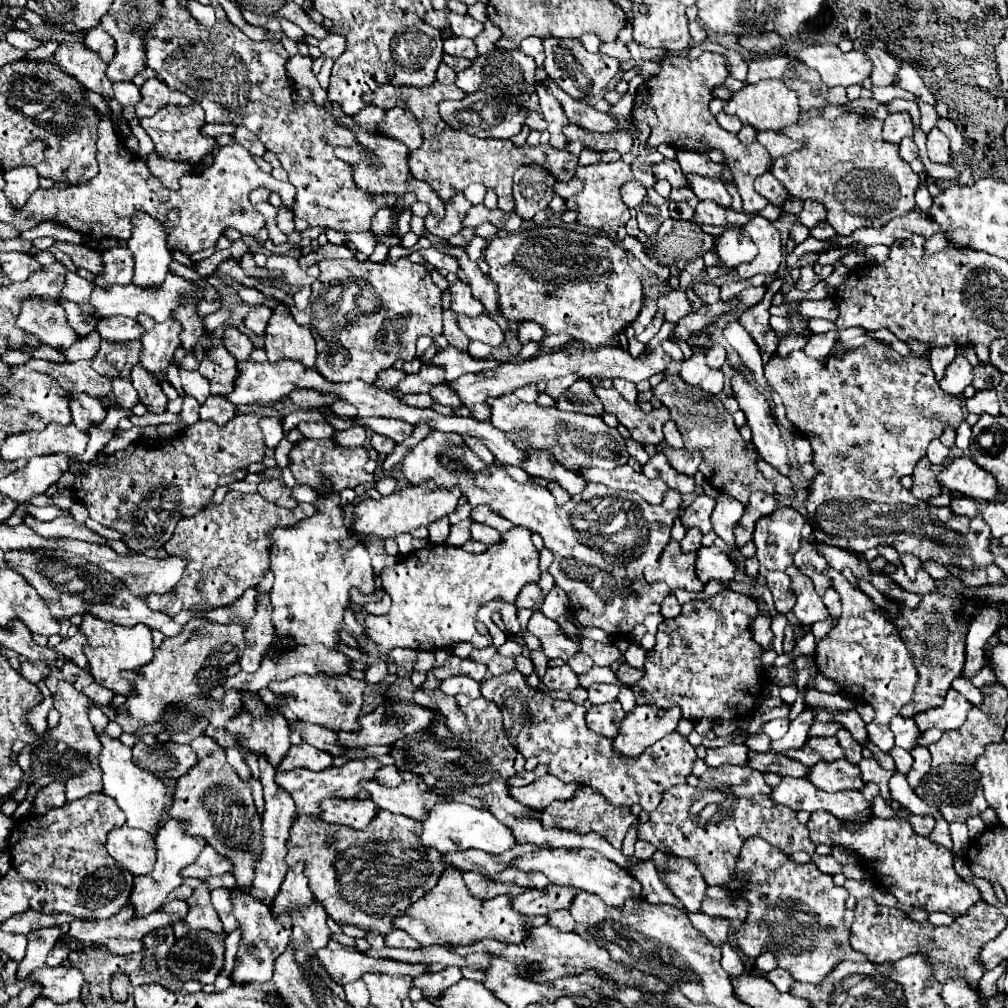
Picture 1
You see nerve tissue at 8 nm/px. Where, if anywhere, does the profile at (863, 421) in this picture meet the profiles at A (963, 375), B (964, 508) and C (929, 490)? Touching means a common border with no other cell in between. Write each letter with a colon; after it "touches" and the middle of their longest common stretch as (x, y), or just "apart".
A: touches (945, 392)
B: touches (961, 514)
C: touches (916, 497)

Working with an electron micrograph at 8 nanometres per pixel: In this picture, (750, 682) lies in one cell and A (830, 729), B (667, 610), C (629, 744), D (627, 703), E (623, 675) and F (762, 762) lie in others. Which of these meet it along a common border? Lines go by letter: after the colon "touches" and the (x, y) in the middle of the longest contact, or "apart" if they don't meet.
A: apart
B: touches (677, 616)
C: touches (665, 710)
D: touches (633, 695)
E: touches (639, 680)
F: apart

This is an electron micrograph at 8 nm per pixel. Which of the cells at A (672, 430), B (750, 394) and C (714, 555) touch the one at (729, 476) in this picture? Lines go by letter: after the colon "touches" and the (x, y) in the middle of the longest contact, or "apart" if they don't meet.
A: touches (679, 431)
B: touches (755, 449)
C: apart

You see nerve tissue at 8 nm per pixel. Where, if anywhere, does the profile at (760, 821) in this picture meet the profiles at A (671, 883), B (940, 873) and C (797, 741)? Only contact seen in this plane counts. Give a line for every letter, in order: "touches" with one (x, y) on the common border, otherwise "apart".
A: touches (693, 861)
B: touches (809, 835)
C: apart

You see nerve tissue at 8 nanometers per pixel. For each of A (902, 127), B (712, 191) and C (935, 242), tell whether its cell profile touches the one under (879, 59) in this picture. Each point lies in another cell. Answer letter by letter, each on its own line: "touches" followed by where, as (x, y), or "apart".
A: apart
B: apart
C: apart

